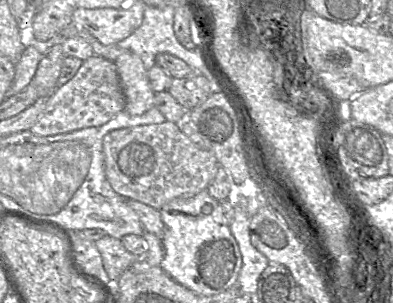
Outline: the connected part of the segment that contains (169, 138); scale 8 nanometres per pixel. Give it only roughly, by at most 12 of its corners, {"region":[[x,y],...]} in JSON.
{"region":[[165,121],[103,138],[113,190],[160,210],[219,163]]}

